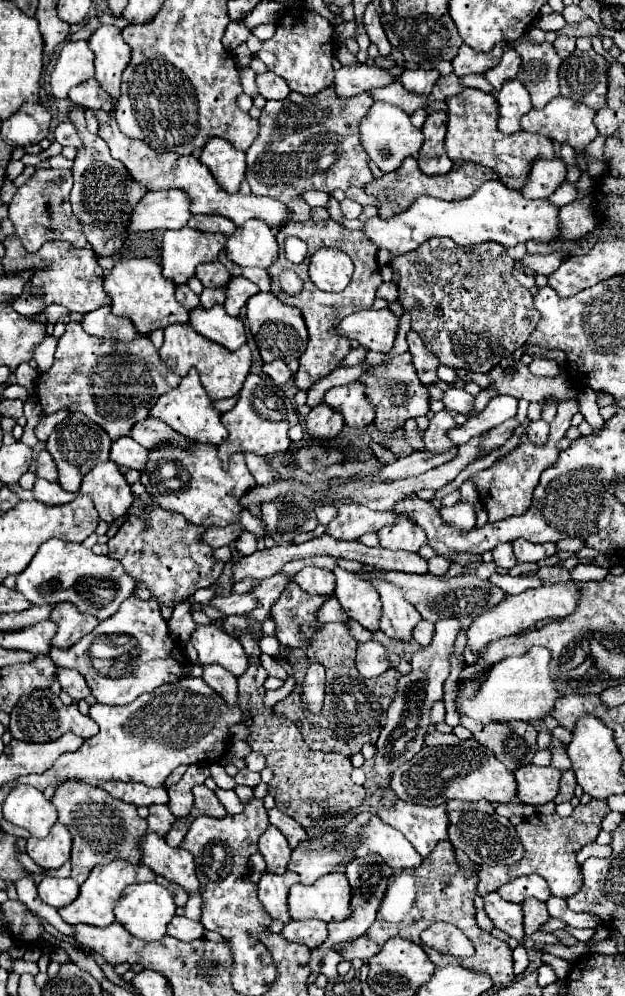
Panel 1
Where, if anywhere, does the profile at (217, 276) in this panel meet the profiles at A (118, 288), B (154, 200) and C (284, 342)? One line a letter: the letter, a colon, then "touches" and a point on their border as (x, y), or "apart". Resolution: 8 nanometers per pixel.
A: apart
B: apart
C: apart

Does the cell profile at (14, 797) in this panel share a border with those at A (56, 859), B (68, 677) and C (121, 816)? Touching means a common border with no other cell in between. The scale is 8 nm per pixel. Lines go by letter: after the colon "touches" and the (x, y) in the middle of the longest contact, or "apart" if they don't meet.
A: touches (47, 834)
B: apart
C: touches (56, 809)

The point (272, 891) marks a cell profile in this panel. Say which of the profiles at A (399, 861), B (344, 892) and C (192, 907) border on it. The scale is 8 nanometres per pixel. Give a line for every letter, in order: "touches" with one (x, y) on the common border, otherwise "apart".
A: touches (295, 873)
B: touches (287, 900)
C: apart

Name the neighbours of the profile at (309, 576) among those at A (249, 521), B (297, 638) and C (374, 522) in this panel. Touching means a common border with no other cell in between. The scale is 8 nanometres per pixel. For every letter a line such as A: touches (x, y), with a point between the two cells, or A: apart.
A: apart
B: touches (307, 592)
C: apart

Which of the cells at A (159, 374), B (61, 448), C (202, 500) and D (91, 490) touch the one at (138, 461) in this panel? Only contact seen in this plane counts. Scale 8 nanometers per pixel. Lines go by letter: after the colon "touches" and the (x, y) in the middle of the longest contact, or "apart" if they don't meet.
A: touches (120, 437)
B: touches (109, 450)
C: touches (146, 461)
D: touches (114, 463)

